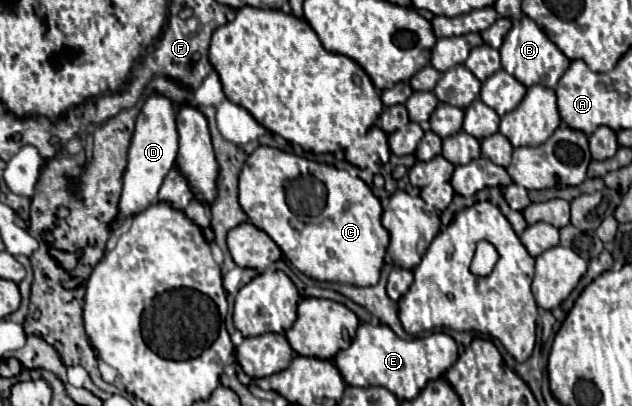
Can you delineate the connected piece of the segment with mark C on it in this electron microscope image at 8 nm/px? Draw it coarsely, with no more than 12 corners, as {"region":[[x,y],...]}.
{"region":[[259,146],[239,204],[285,258],[321,282],[375,286],[389,234],[371,188],[307,160],[327,188],[295,216],[299,156]]}

